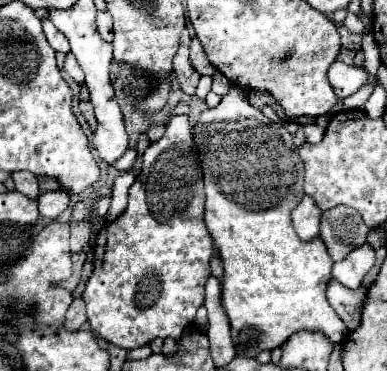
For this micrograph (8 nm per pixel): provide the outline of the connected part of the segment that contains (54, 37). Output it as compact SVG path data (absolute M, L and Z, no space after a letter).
M42 20L42 26L44 26L44 34L46 34L50 46L52 46L56 52L68 54L68 52L70 52L70 44L66 42L66 36L64 36L58 28L54 28L54 24L52 24L50 20Z

